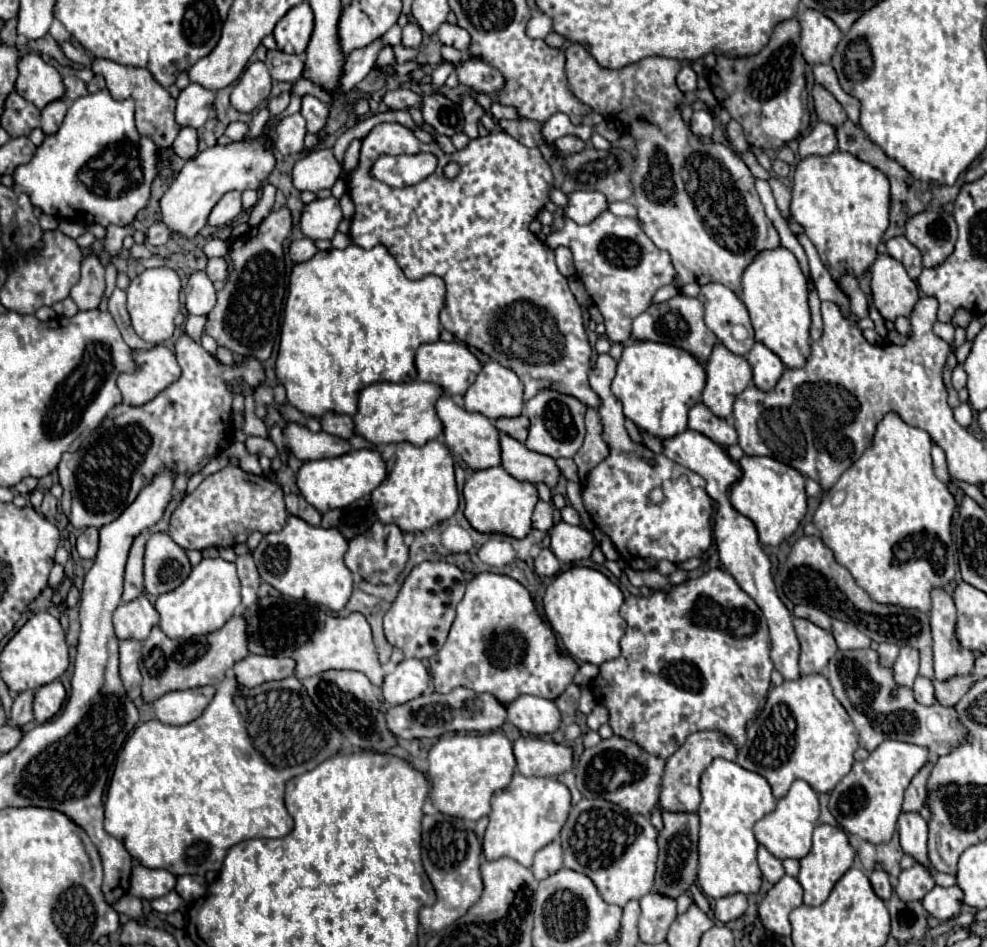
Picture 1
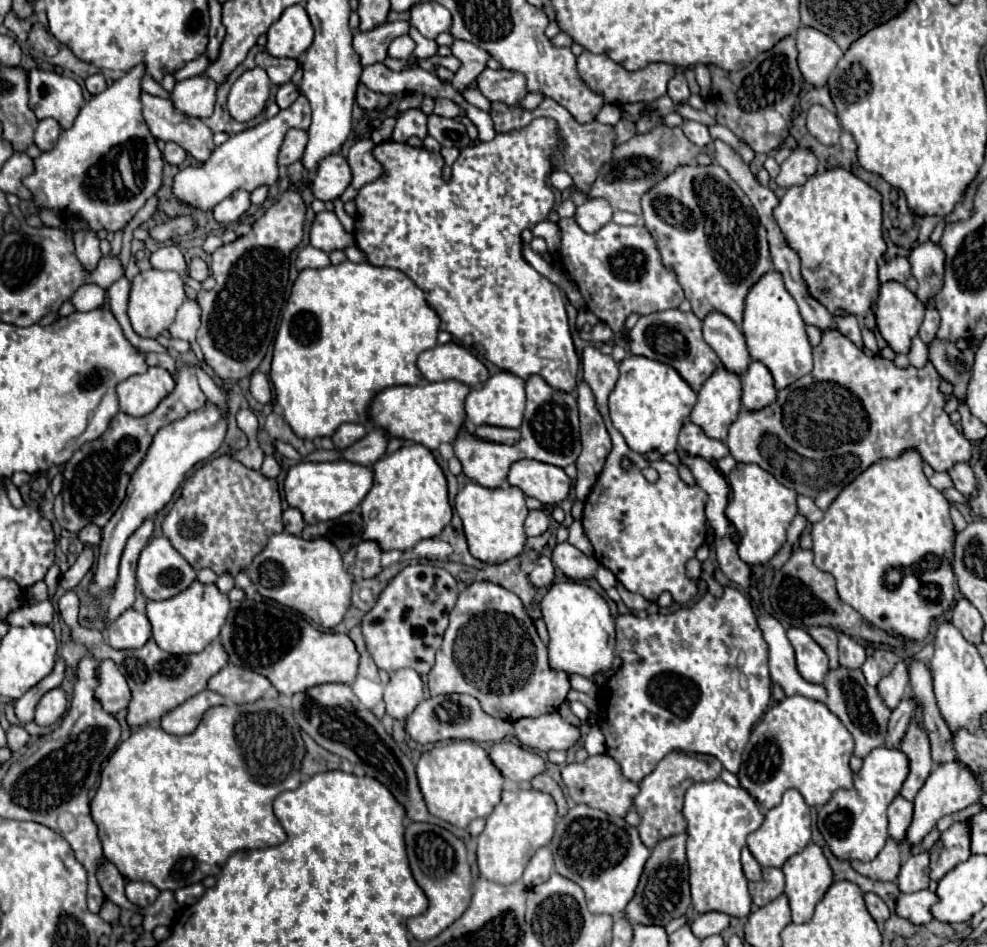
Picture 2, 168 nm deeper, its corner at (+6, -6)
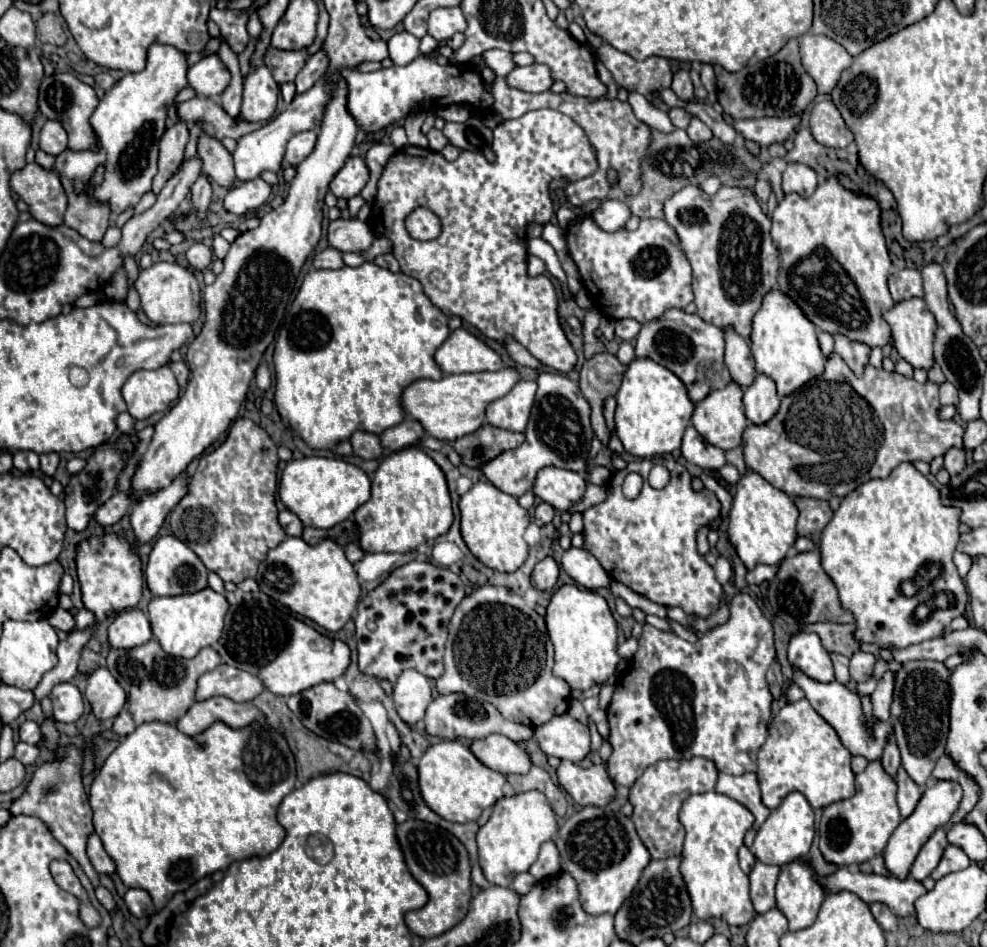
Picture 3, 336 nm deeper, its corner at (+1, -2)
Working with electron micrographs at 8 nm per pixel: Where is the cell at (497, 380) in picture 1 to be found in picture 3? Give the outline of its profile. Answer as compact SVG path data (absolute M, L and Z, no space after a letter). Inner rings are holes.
M531 380L517 382L507 396L487 406L487 422L497 424L497 428L509 428L511 432L523 432L531 414L535 390L537 384Z

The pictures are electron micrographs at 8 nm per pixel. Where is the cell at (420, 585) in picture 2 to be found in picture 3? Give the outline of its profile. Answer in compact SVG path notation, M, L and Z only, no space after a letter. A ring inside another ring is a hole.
M413 560L405 566L395 568L385 582L381 582L375 590L371 590L363 598L363 606L359 602L355 616L355 638L357 638L357 664L365 676L375 678L377 682L389 680L397 682L399 674L407 668L421 672L427 678L437 680L443 674L443 650L447 642L447 626L453 616L453 610L465 598L465 586L457 574L447 568L439 568L431 562Z

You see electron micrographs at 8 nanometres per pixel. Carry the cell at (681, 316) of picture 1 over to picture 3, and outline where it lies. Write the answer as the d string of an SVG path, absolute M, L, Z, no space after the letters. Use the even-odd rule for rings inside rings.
M669 310L659 320L643 324L635 342L635 356L651 358L671 370L685 384L693 402L701 402L709 392L725 388L731 382L729 370L723 364L723 352L725 340L721 328L683 310Z

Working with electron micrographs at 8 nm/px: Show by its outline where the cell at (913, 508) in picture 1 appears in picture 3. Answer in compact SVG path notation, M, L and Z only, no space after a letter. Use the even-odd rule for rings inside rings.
M903 462L893 468L893 472L885 480L869 480L847 494L833 520L821 534L821 564L839 590L841 606L855 618L853 638L857 642L877 644L879 648L891 650L907 648L911 644L921 644L925 640L941 636L951 620L965 612L965 604L969 600L965 582L961 580L953 564L957 542L959 510L943 506L939 500L939 490L923 474L919 474L911 462ZM937 592L953 594L953 606L949 606L947 610L937 608L925 622L915 622L915 608L921 602L929 602Z

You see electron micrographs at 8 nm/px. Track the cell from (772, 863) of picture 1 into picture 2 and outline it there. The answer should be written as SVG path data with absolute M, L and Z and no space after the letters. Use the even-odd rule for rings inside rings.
M742 848L742 870L748 880L752 880L752 882L762 880L762 866L758 864L758 860L752 856L752 852L748 848Z

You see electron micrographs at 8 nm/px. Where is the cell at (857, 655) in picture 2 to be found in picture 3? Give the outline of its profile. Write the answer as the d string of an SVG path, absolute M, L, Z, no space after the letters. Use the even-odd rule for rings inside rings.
M855 652L851 656L851 678L855 682L867 682L873 676L873 664L875 664L875 656L867 654L867 652Z

